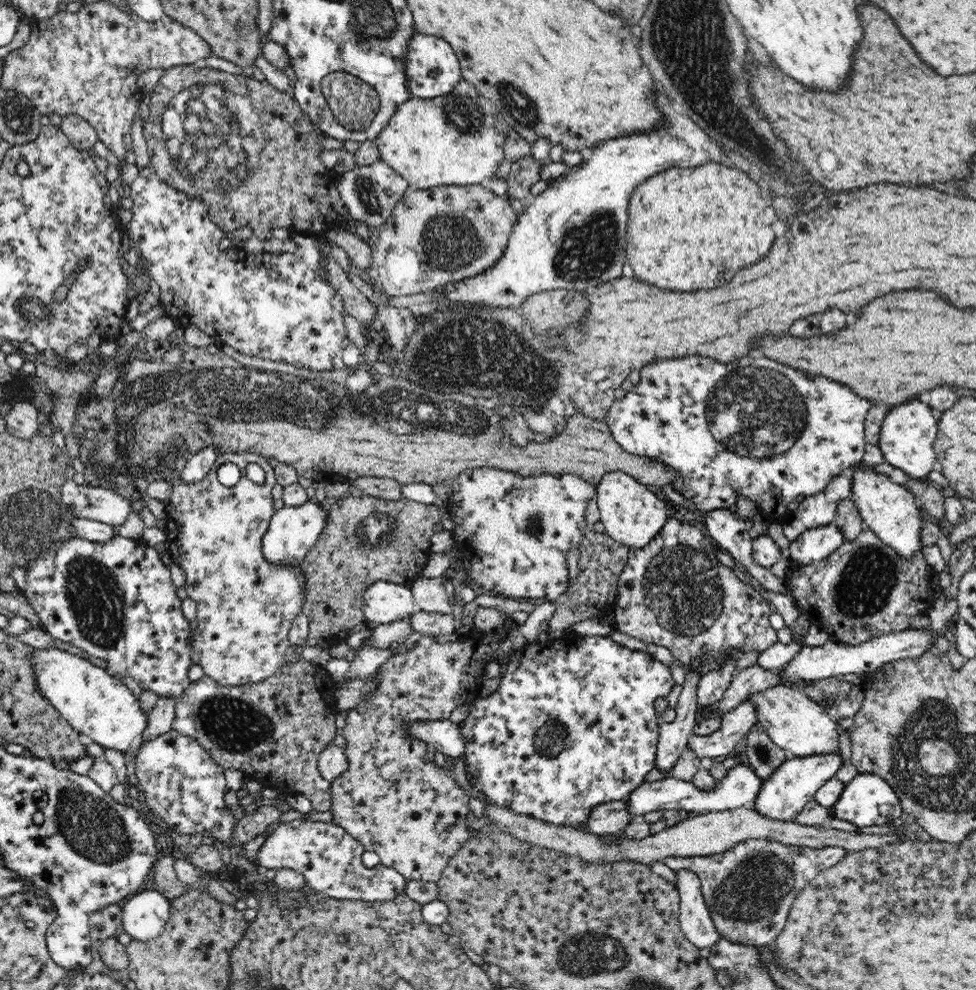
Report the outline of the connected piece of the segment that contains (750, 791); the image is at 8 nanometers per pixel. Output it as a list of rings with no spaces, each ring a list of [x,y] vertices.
[[[737,764],[728,769],[727,775],[718,782],[714,790],[700,790],[693,782],[686,782],[672,776],[664,780],[642,782],[636,786],[628,797],[624,799],[628,814],[633,818],[652,810],[696,810],[696,812],[707,813],[721,810],[732,810],[733,808],[752,809],[754,796],[760,790],[762,779],[749,767],[748,764]]]

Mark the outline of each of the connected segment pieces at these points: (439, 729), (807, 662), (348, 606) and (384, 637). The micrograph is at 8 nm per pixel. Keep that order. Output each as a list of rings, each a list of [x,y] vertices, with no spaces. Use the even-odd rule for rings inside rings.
[[[450,719],[412,723],[409,726],[409,732],[411,732],[411,736],[415,736],[418,740],[431,744],[438,752],[442,752],[442,754],[452,758],[452,760],[462,760],[464,766],[467,767],[467,762],[465,762],[465,742],[461,733],[460,725],[450,721]]]
[[[911,628],[910,630],[886,633],[871,638],[858,646],[837,643],[832,640],[829,640],[824,646],[802,646],[798,654],[780,669],[780,674],[778,674],[779,684],[777,686],[799,689],[804,688],[804,686],[812,686],[812,684],[822,682],[822,680],[844,676],[844,674],[872,673],[878,666],[882,666],[884,662],[918,656],[924,650],[930,648],[932,640],[936,641],[936,638],[930,635],[926,629],[917,630]]]
[[[352,492],[345,498],[328,504],[326,526],[322,528],[313,550],[299,565],[305,579],[301,613],[309,621],[308,638],[304,644],[288,646],[285,662],[291,664],[302,660],[304,645],[328,649],[344,641],[352,631],[362,627],[366,622],[362,612],[363,594],[374,582],[392,582],[402,586],[413,584],[432,554],[430,538],[437,522],[440,522],[440,514],[435,505],[422,504],[406,497],[393,501]]]
[[[409,619],[372,626],[372,632],[369,636],[359,646],[350,647],[345,659],[351,661],[356,653],[364,647],[388,649],[393,642],[402,641],[407,636],[412,636],[414,632],[410,627]]]

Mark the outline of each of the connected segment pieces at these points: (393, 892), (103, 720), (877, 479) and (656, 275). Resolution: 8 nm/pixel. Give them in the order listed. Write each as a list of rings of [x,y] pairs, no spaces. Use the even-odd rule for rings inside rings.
[[[292,820],[280,824],[267,835],[252,864],[258,869],[291,868],[302,873],[314,890],[338,900],[392,900],[405,890],[408,882],[397,870],[382,864],[372,868],[362,863],[365,850],[358,839],[352,838],[340,826],[322,821]]]
[[[36,649],[33,652],[36,681],[42,695],[51,705],[78,731],[87,741],[98,743],[106,749],[120,751],[126,757],[132,755],[135,746],[141,741],[144,729],[148,726],[147,713],[134,696],[132,690],[122,680],[116,680],[108,670],[92,664],[80,655],[72,654],[64,649]]]
[[[856,467],[851,474],[851,499],[858,507],[863,521],[881,542],[890,546],[903,560],[912,562],[922,548],[922,527],[926,517],[917,506],[914,495],[900,483],[886,479],[886,475],[874,473],[872,469]]]
[[[707,162],[699,167],[672,167],[664,172],[651,176],[646,182],[639,184],[632,193],[630,206],[628,208],[629,219],[627,224],[626,256],[627,263],[634,271],[634,278],[639,281],[658,286],[660,290],[678,290],[678,292],[690,292],[690,290],[712,290],[722,284],[726,284],[738,270],[754,264],[762,256],[766,256],[772,248],[774,242],[774,232],[772,226],[777,218],[776,211],[768,196],[763,192],[758,184],[749,178],[748,174],[735,166],[724,166],[716,162]]]

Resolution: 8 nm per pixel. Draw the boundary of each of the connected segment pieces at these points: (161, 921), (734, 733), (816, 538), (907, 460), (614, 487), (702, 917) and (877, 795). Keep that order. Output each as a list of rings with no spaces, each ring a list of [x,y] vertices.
[[[148,886],[124,904],[120,929],[134,940],[152,940],[166,928],[170,906],[170,901]]]
[[[750,700],[721,716],[721,725],[716,732],[700,736],[692,732],[688,736],[687,746],[696,753],[696,757],[726,758],[737,749],[736,744],[746,736],[750,728],[757,724],[757,708]]]
[[[836,524],[812,528],[790,542],[790,561],[806,565],[820,563],[845,542]]]
[[[912,400],[902,405],[895,405],[886,413],[877,446],[888,464],[900,468],[909,476],[924,479],[933,469],[938,468],[937,454],[934,450],[936,437],[937,422],[932,417],[930,406],[922,404],[920,400]]]
[[[622,471],[606,473],[596,487],[599,520],[605,526],[605,533],[615,542],[632,549],[642,549],[648,546],[655,534],[662,530],[668,520],[664,497],[634,477]]]
[[[678,871],[679,923],[682,934],[698,950],[713,949],[721,939],[702,896],[700,879],[694,872]]]
[[[857,774],[851,781],[845,784],[840,798],[833,804],[831,818],[851,822],[858,828],[862,826],[874,826],[874,824],[886,825],[898,823],[902,814],[900,799],[894,789],[876,774]]]

